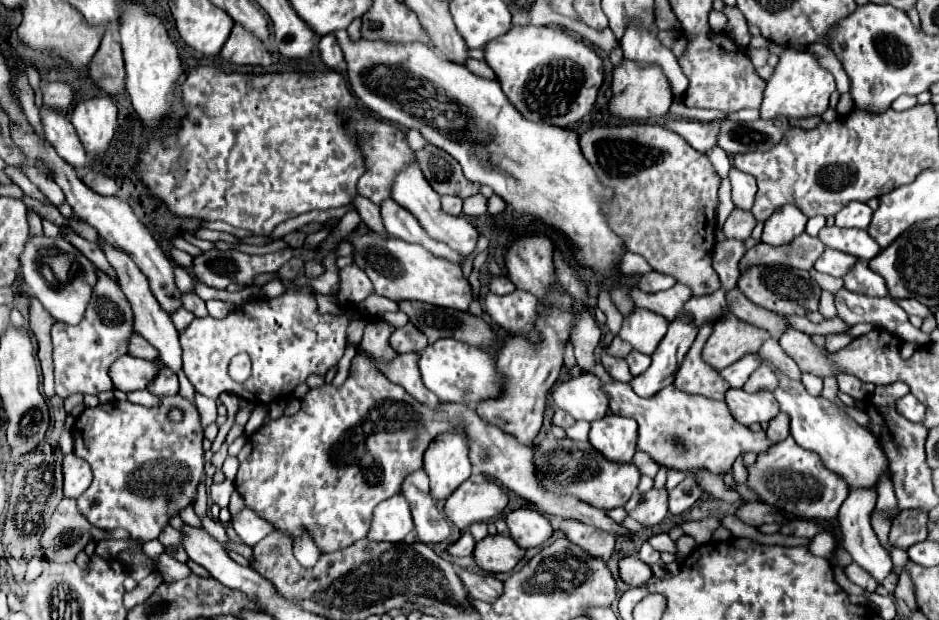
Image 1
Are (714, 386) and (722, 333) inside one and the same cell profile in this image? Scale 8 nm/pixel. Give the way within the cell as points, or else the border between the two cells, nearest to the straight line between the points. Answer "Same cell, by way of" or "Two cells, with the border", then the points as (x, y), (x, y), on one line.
Two cells, with the border (711, 326), (712, 332), (704, 341), (701, 356), (704, 363), (708, 364), (708, 367), (714, 368), (720, 373)

